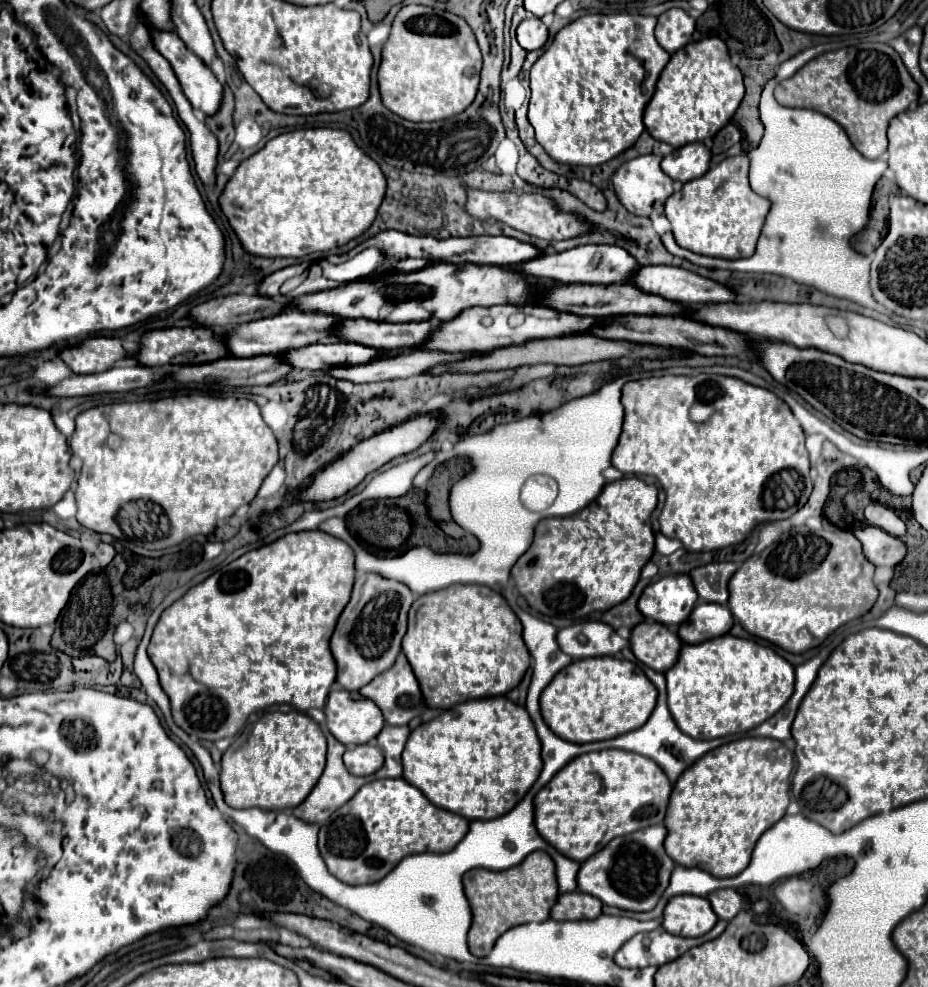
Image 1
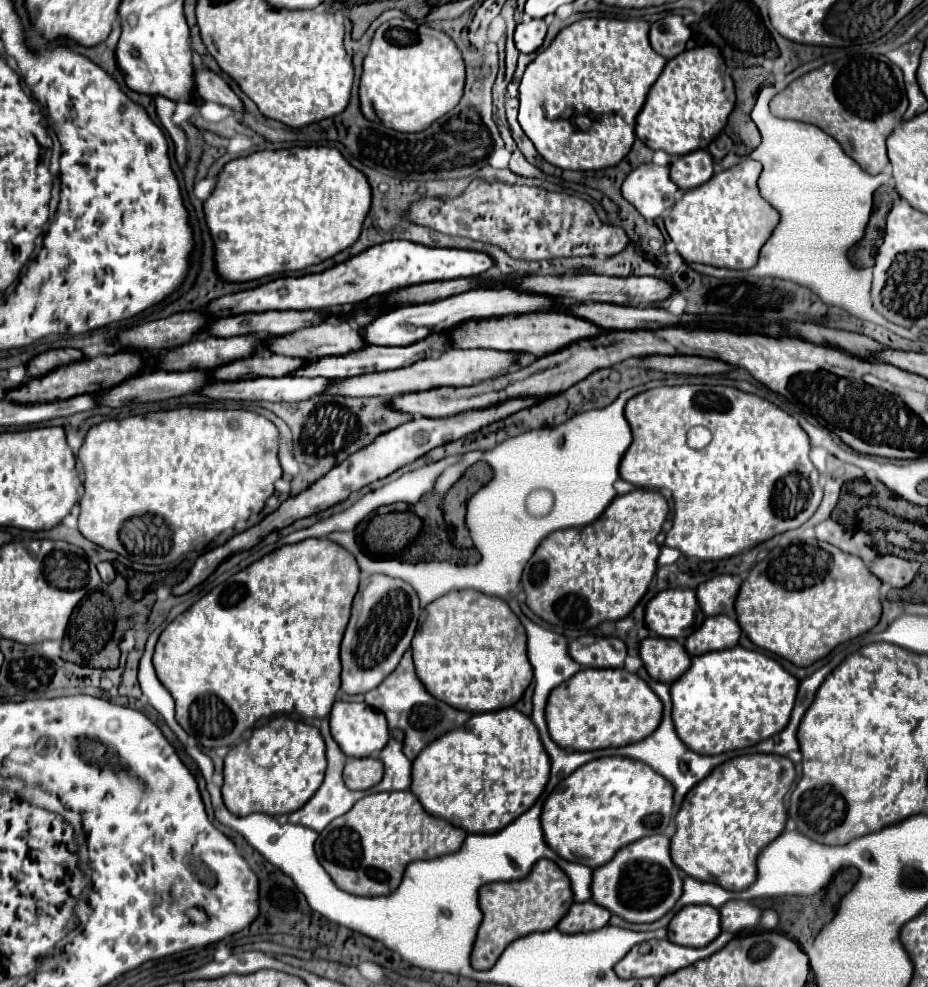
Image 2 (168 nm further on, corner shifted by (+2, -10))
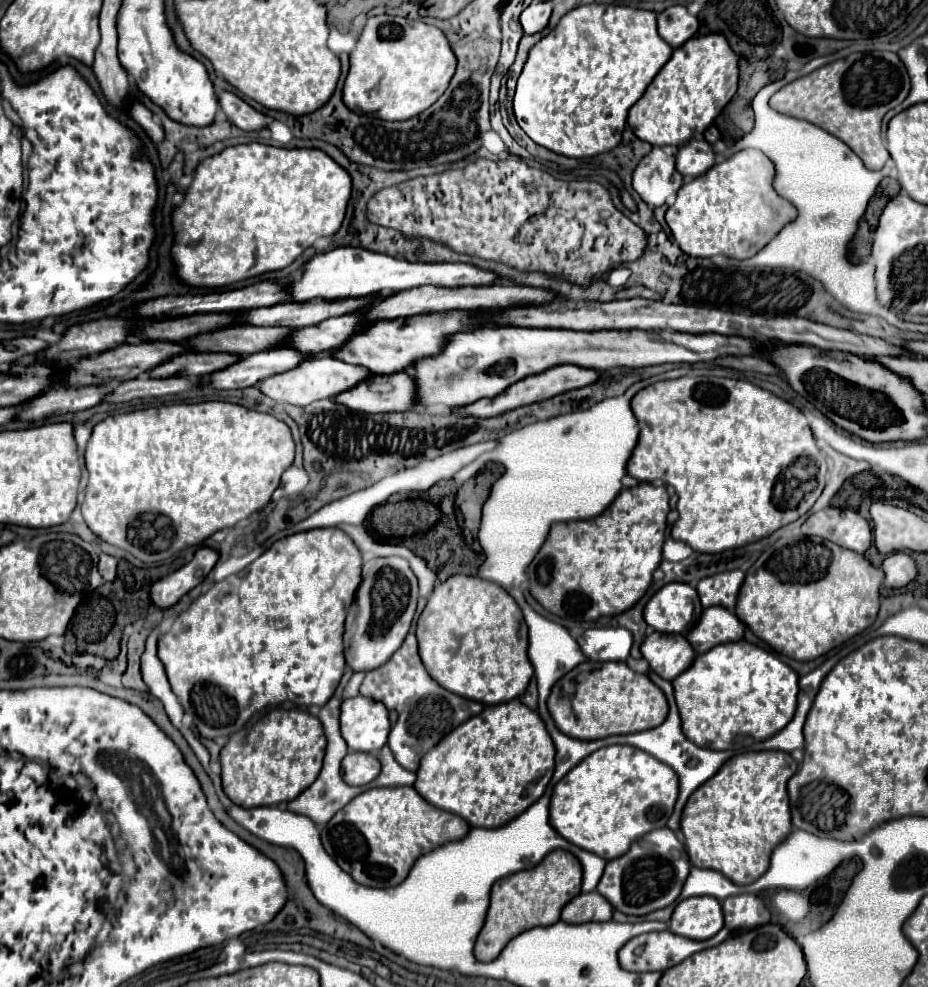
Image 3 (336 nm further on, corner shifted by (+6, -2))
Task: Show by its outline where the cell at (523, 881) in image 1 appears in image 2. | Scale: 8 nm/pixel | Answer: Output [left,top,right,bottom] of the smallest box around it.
[471,860,573,970]

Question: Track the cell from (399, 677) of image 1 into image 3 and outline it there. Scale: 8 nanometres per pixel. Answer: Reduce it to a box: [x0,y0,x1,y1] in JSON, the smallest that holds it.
[359,632,483,772]

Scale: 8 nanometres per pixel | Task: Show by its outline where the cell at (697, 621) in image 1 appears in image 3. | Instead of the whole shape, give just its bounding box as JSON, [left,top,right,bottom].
[687,606,745,654]

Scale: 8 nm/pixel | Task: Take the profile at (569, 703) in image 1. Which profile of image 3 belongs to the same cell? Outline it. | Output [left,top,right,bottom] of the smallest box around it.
[547,662,667,740]

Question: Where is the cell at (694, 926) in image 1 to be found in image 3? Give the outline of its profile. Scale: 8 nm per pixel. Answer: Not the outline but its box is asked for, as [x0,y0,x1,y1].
[669,896,723,940]

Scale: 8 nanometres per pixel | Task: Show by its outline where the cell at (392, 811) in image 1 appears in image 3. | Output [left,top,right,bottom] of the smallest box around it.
[321,786,469,888]

